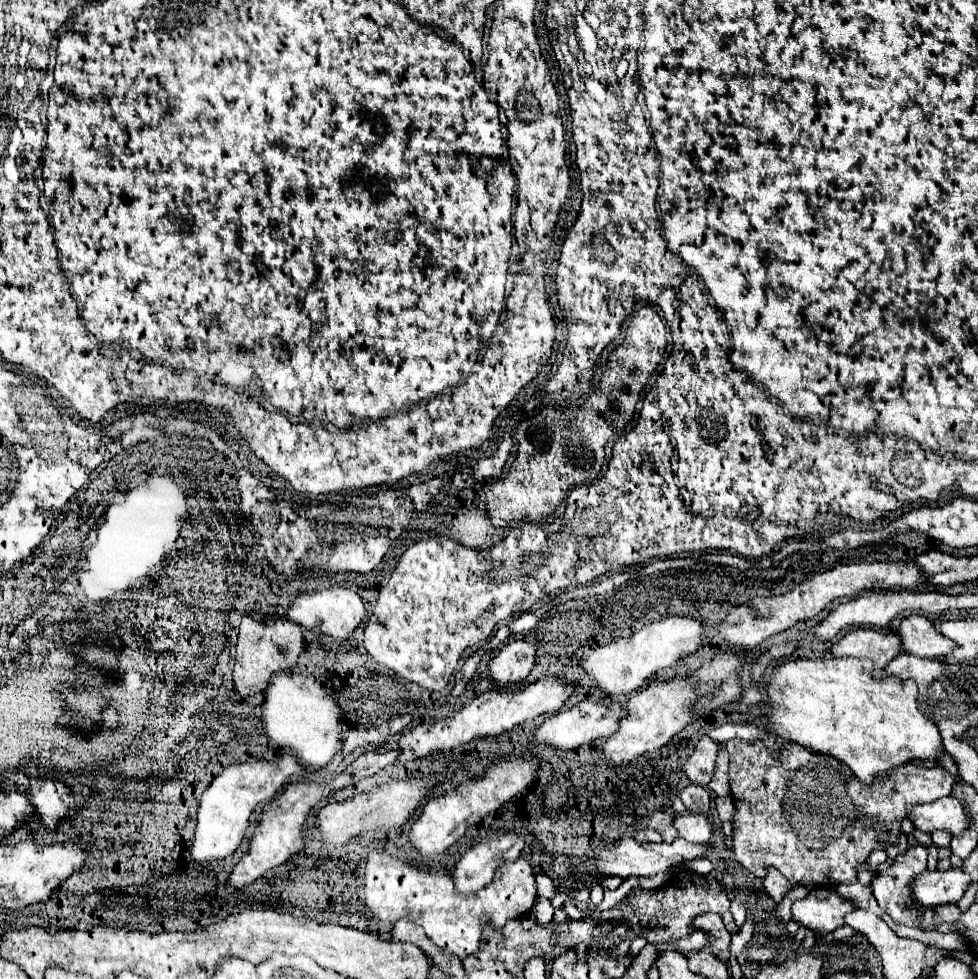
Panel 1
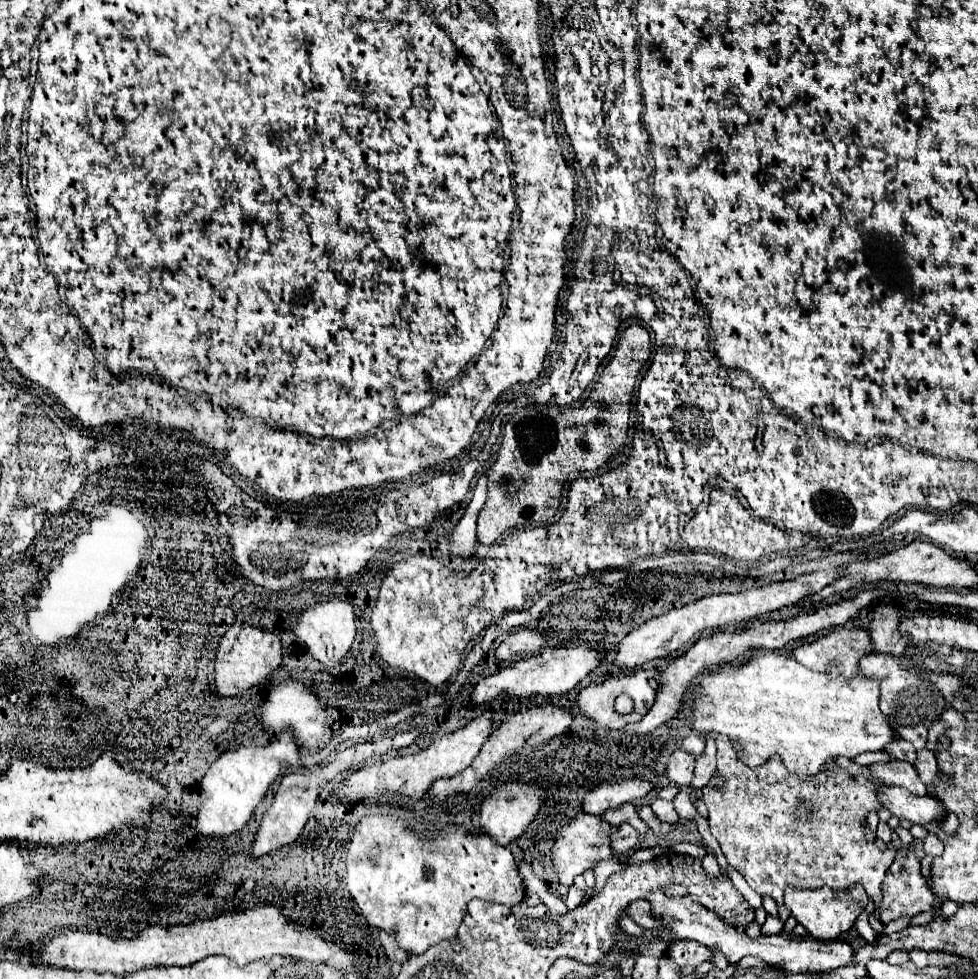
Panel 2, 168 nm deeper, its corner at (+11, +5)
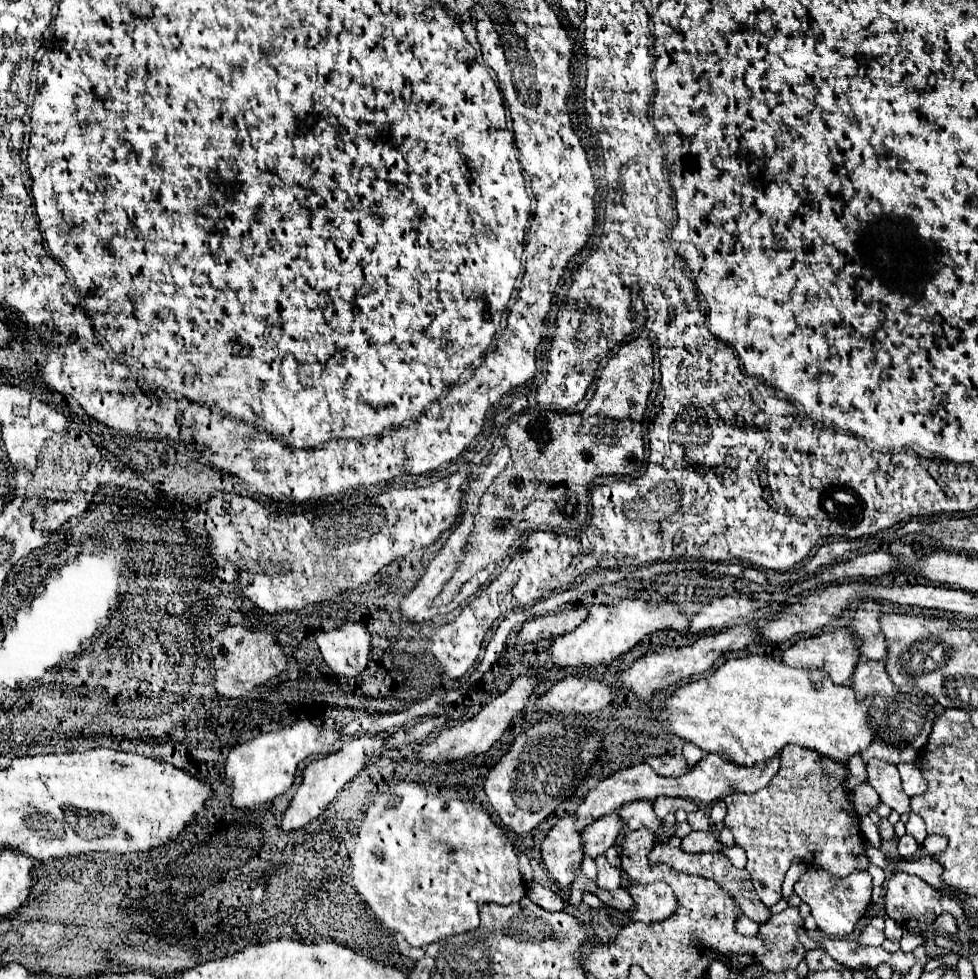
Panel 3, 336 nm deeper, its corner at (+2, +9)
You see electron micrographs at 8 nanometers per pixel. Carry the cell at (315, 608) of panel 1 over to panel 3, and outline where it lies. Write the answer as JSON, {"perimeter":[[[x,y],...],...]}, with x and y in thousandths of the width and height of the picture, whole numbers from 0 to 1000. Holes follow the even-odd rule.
{"perimeter":[[[354,634],[348,642],[323,651],[327,667],[335,681],[348,692],[364,692],[376,681],[378,647],[370,636]]]}

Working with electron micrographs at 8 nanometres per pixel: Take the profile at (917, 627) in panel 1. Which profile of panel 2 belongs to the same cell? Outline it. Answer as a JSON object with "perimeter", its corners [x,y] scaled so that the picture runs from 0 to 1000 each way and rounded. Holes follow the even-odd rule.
{"perimeter":[[[897,618],[891,634],[891,655],[895,665],[921,671],[929,659],[929,649],[919,645],[921,624],[915,618]]]}

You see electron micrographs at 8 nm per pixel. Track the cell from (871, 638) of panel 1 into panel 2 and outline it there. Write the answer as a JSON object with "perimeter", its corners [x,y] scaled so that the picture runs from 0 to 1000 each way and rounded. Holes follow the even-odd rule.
{"perimeter":[[[858,642],[827,659],[815,661],[811,671],[831,685],[846,685],[848,677],[856,677],[856,681],[848,683],[852,689],[876,692],[878,673],[891,665],[893,657],[887,642]]]}

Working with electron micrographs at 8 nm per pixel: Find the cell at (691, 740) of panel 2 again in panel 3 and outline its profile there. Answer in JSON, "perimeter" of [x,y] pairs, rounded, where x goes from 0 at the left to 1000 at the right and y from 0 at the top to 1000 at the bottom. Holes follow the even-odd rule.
{"perimeter":[[[699,759],[699,765],[697,765],[697,771],[699,771],[699,775],[701,775],[701,779],[703,779],[703,783],[708,785],[716,775],[718,775],[718,765],[714,765],[712,761],[708,761],[708,759]]]}

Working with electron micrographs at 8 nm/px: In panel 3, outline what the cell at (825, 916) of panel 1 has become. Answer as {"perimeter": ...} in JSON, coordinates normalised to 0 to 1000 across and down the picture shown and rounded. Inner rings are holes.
{"perimeter":[[[828,886],[818,900],[812,904],[812,910],[820,916],[822,922],[828,924],[830,928],[830,937],[836,943],[836,949],[849,957],[865,957],[873,951],[877,939],[883,935],[890,916],[892,916],[892,896],[888,890],[873,890],[871,894],[863,896],[863,898],[855,898],[851,894],[847,894],[840,888]]]}

